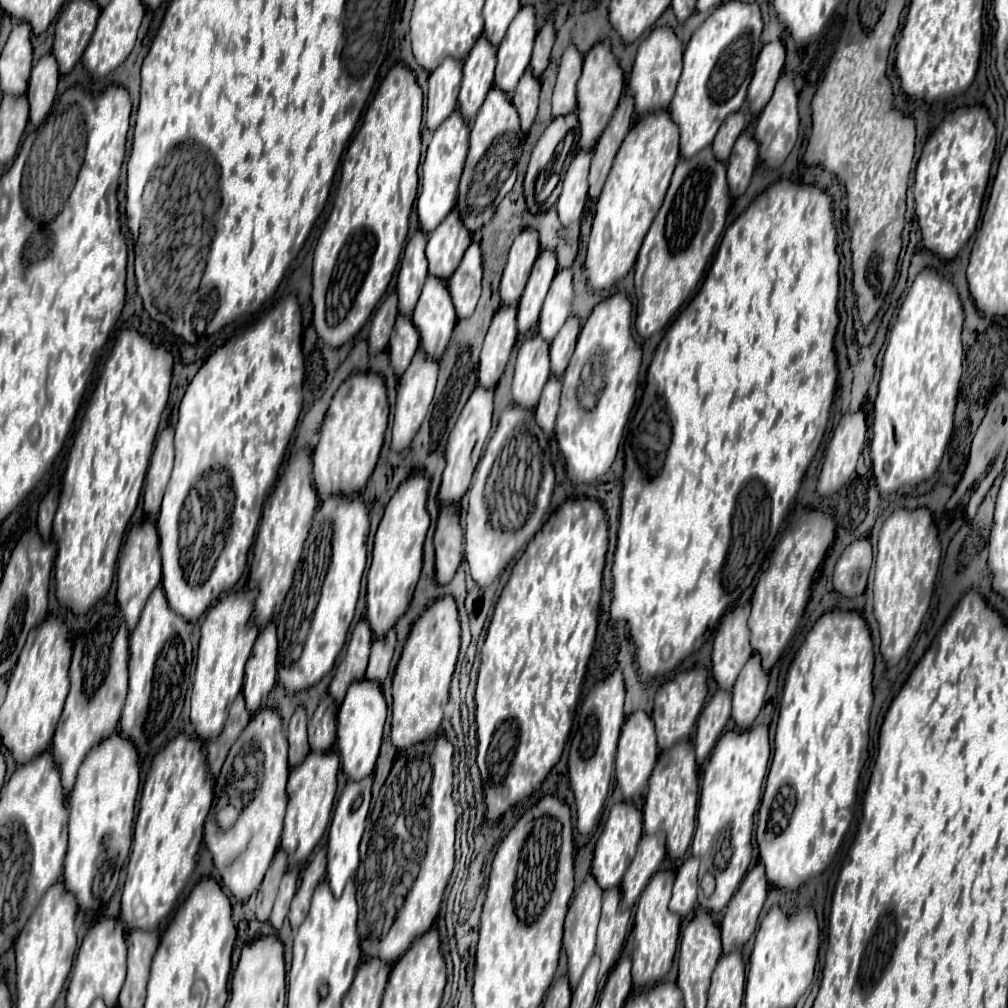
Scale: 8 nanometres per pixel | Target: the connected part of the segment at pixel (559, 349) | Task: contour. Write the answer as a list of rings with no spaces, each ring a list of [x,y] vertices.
[[[571,315],[569,321],[563,325],[563,329],[557,333],[557,337],[551,343],[551,371],[557,379],[563,377],[569,365],[569,359],[577,345],[579,331],[581,331],[581,321],[575,315]]]

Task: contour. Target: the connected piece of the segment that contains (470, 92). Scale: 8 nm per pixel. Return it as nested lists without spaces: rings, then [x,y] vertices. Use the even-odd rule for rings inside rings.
[[[481,37],[471,49],[469,57],[465,59],[461,93],[459,93],[459,109],[467,123],[473,123],[489,89],[493,87],[493,71],[497,63],[495,55],[497,49],[493,49],[493,45],[485,37]]]

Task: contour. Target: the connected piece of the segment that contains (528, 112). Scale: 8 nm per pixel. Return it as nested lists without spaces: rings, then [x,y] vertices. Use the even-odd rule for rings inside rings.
[[[525,71],[525,77],[521,77],[517,85],[517,93],[513,93],[513,105],[519,113],[521,119],[521,129],[527,133],[537,117],[537,107],[539,107],[539,81]]]

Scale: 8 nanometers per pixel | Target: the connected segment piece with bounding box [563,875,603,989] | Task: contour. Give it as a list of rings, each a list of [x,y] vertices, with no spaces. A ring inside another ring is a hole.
[[[589,875],[585,879],[585,883],[577,889],[571,905],[569,905],[569,913],[567,913],[567,919],[565,919],[565,937],[563,937],[563,947],[567,951],[567,957],[569,957],[569,983],[571,983],[571,989],[577,987],[585,967],[589,965],[591,957],[593,957],[593,951],[595,951],[595,931],[597,931],[597,925],[599,925],[599,913],[601,913],[601,887],[597,885],[597,881],[593,879],[593,875]]]

